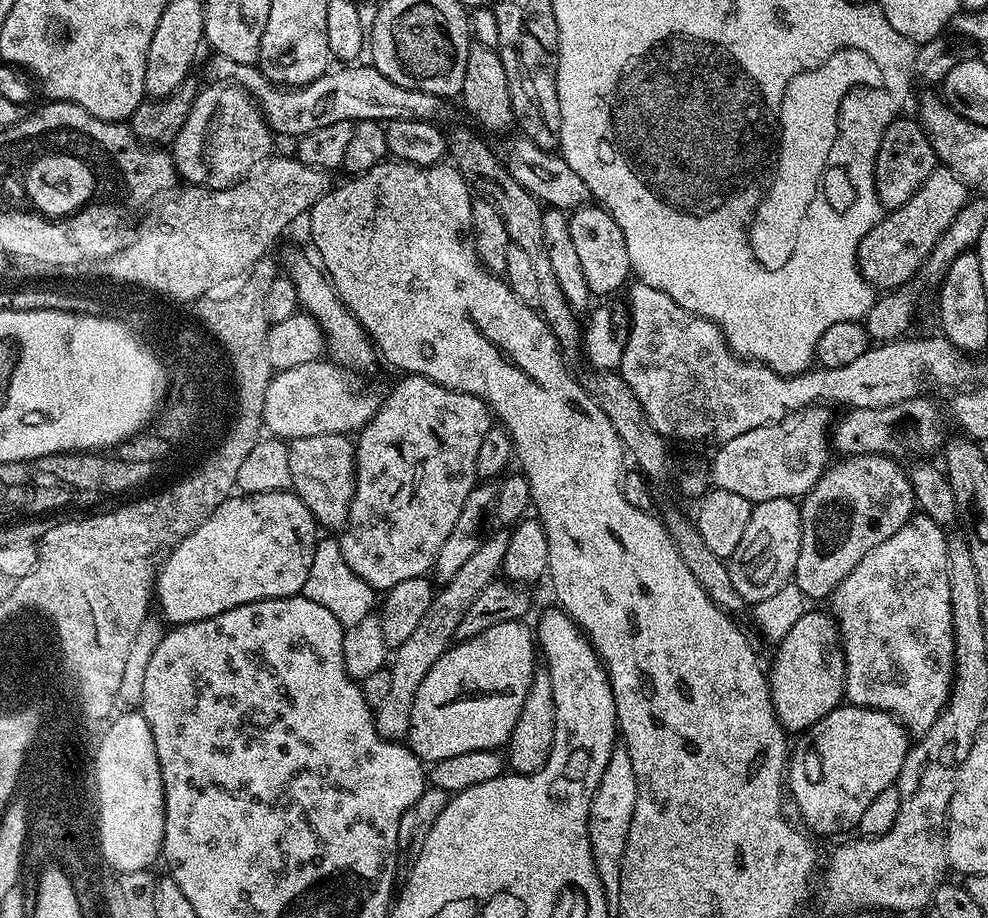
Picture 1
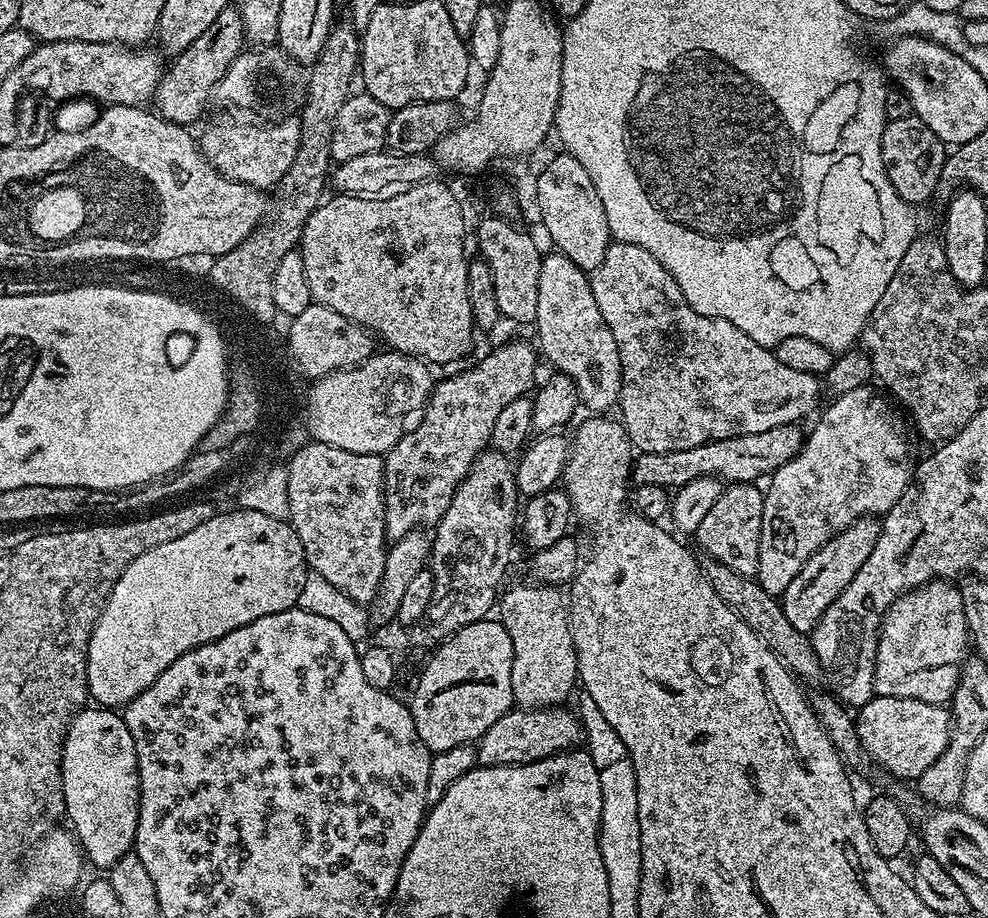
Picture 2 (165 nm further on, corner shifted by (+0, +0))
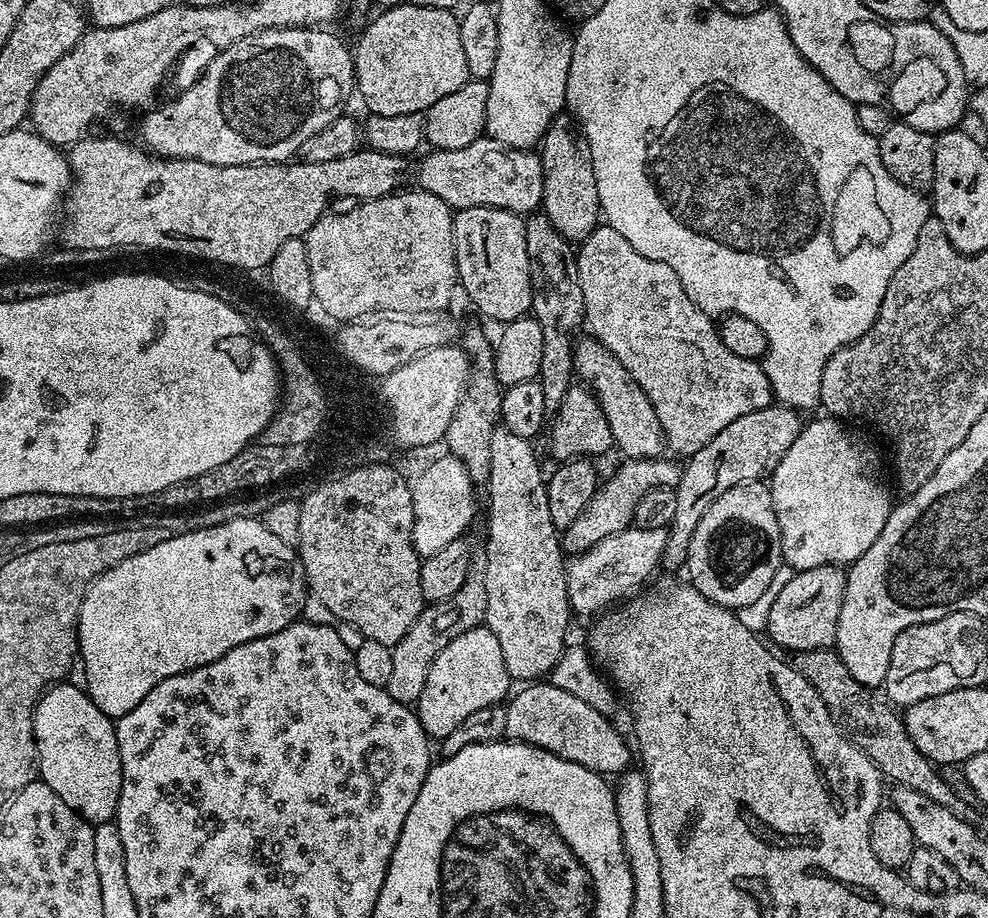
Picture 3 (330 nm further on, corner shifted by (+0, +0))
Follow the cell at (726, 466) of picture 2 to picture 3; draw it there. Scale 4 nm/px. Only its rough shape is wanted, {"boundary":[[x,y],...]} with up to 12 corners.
{"boundary":[[625,459],[562,529],[579,554],[629,527],[642,498],[676,489],[681,465]]}

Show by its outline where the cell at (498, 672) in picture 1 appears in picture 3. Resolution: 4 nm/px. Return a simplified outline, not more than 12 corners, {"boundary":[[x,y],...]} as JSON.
{"boundary":[[466,630],[434,658],[414,711],[429,738],[509,695],[498,638]]}

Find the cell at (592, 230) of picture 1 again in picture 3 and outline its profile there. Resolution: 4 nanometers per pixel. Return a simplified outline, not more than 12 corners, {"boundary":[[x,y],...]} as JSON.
{"boundary":[[571,115],[538,145],[543,215],[583,242],[601,223],[590,150]]}

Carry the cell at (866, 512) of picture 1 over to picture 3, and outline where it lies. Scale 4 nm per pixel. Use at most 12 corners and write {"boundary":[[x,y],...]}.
{"boundary":[[839,564],[793,571],[767,639],[788,654],[832,648],[846,586]]}

